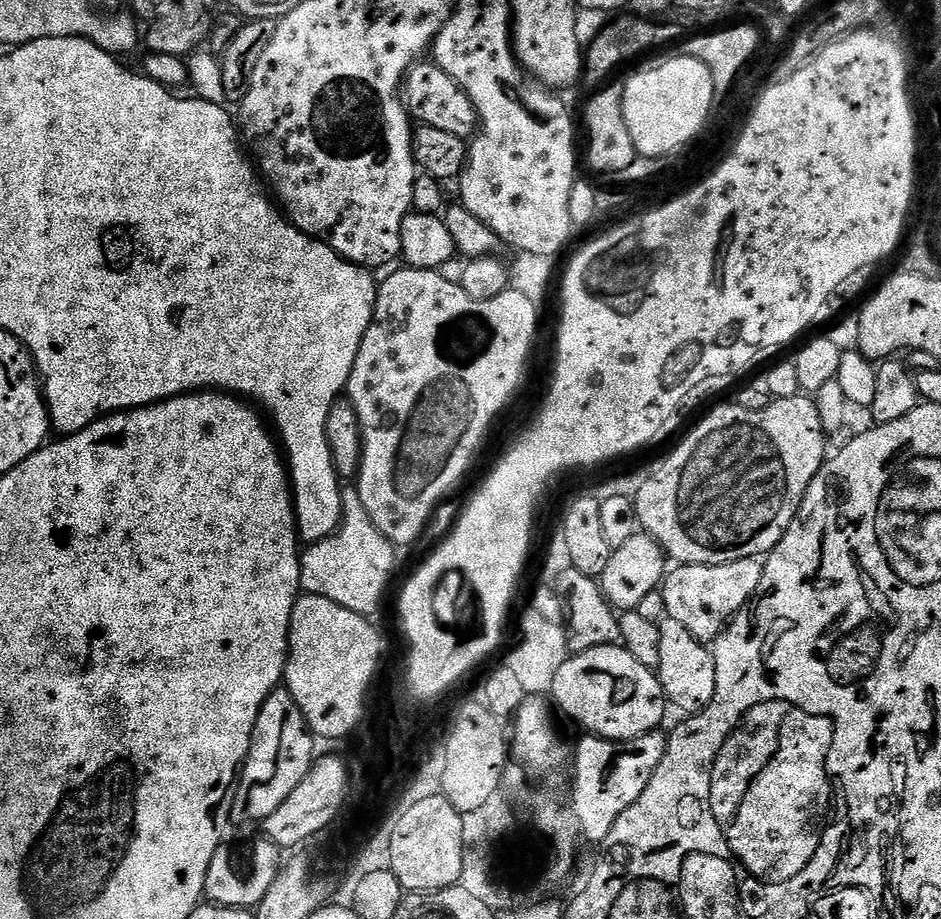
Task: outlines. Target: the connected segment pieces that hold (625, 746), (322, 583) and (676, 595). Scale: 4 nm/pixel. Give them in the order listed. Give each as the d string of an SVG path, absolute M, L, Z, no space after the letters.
M663 731L647 732L629 740L603 740L600 736L581 735L572 756L572 793L570 799L576 804L576 816L580 816L581 837L592 846L599 845L610 826L618 822L621 814L646 790L654 770L662 762L662 754L668 745Z
M355 490L343 493L343 515L339 527L324 540L309 543L300 557L300 586L309 596L330 598L330 602L338 602L338 606L346 606L346 610L354 610L360 616L375 617L380 608L380 599L388 588L388 579L392 576L392 567L396 564L397 549L370 522L366 510L360 501L360 493Z
M751 556L738 558L738 562L729 564L682 564L673 569L662 581L667 619L686 626L696 640L712 642L758 590L758 582L762 582L764 560Z

